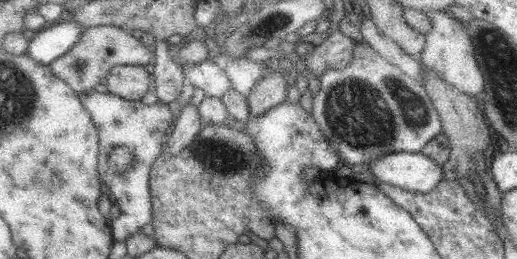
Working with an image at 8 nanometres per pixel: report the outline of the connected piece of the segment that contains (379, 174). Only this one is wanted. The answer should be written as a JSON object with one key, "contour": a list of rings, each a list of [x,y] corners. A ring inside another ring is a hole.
{"contour":[[[391,152],[369,162],[371,176],[379,183],[399,186],[410,192],[427,193],[444,178],[443,168],[421,152]]]}

